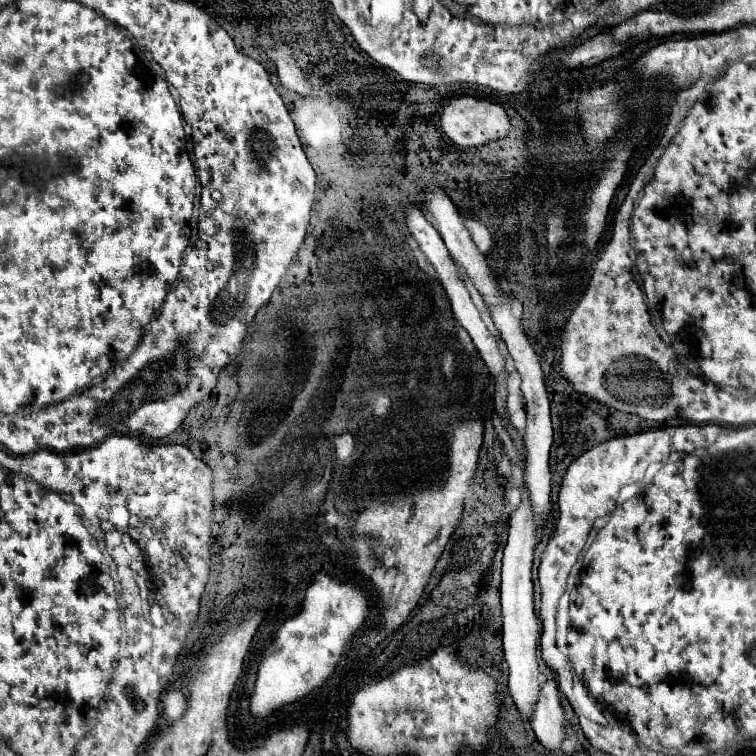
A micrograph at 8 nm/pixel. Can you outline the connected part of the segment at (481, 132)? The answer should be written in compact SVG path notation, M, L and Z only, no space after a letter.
M457 97L443 107L441 129L453 143L461 147L479 147L507 137L509 117L499 103L489 103L485 99L475 99L475 97Z

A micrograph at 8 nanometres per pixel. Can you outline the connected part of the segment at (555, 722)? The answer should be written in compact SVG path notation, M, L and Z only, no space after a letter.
M553 679L543 681L541 697L535 705L531 727L537 735L537 741L551 753L561 753L561 745L565 741L565 725L563 725L563 707L559 699L559 691Z

